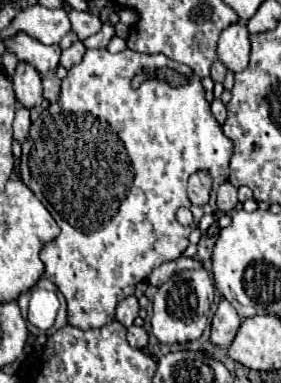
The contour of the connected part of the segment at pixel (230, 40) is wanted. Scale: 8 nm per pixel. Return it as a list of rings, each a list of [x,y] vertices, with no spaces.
[[[243,23],[229,25],[219,37],[219,45],[217,45],[219,61],[229,71],[239,73],[239,71],[243,71],[247,67],[249,53],[251,53],[251,45],[249,45],[247,27]]]

